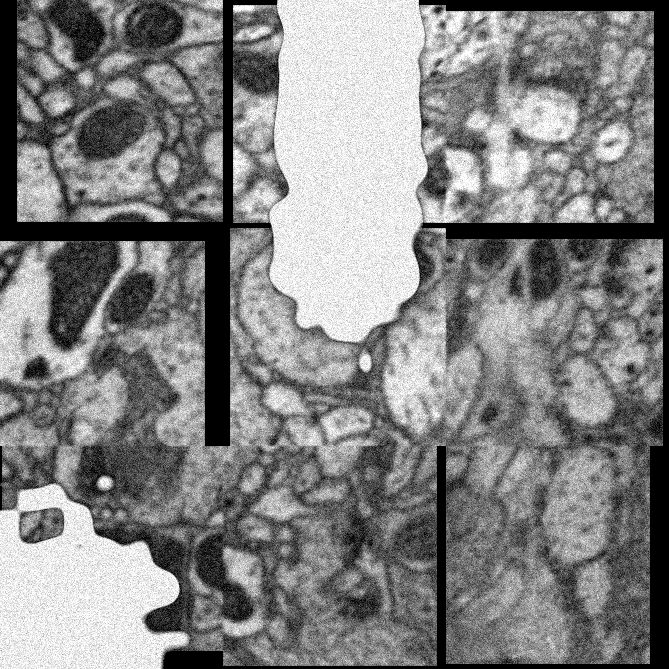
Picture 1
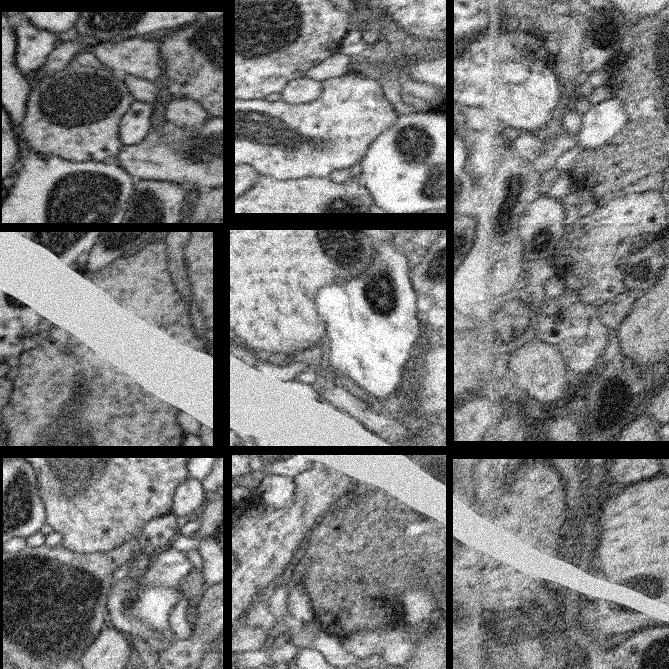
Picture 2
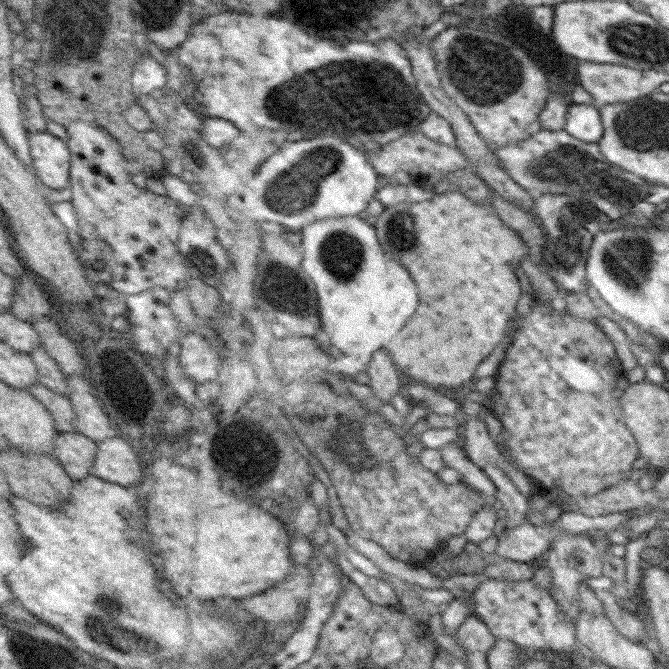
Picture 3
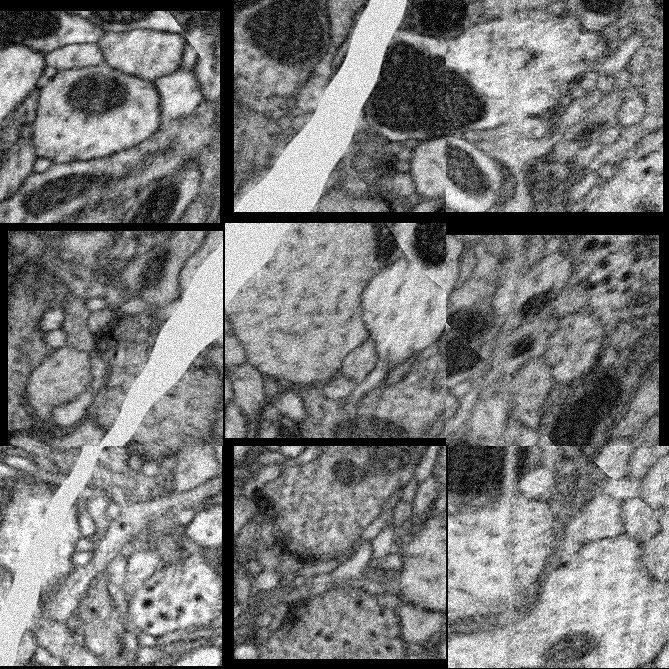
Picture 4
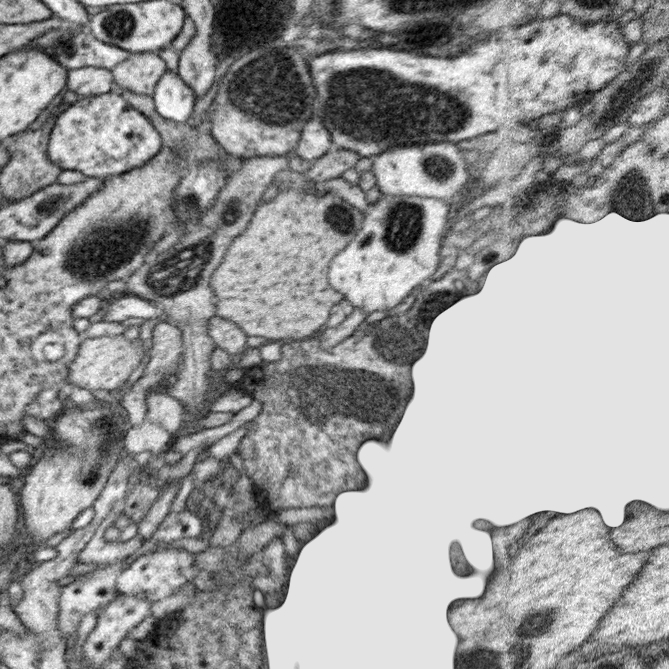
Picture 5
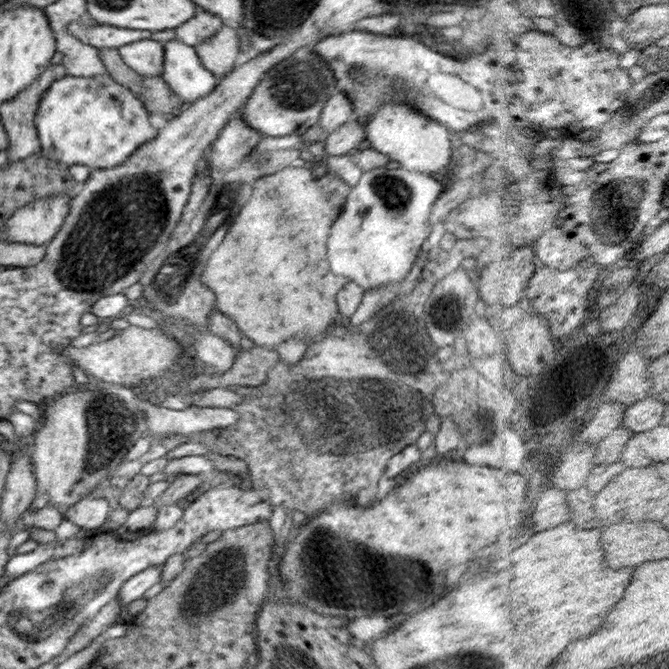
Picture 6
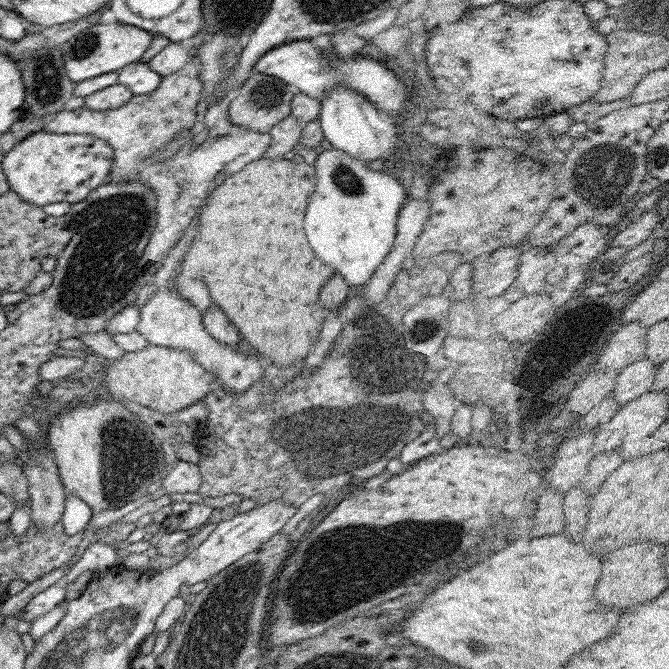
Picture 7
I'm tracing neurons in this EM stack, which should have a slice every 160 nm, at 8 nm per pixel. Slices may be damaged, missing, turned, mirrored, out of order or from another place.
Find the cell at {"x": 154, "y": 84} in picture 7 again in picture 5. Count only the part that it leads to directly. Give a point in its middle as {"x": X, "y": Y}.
{"x": 174, "y": 97}

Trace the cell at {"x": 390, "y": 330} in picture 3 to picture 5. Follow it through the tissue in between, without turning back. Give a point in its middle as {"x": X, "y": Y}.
{"x": 394, "y": 253}

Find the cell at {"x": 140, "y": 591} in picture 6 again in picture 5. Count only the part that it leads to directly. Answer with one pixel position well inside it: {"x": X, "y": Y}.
{"x": 125, "y": 613}

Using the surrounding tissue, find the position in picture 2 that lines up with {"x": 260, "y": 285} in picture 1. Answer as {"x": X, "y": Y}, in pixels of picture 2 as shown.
{"x": 203, "y": 252}

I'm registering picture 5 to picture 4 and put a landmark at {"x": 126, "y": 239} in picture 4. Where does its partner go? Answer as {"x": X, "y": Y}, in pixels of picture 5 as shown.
{"x": 137, "y": 246}

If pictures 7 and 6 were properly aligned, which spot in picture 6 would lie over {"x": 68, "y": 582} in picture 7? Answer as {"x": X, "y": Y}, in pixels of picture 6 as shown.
{"x": 38, "y": 538}

